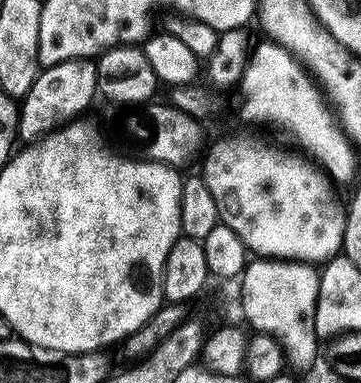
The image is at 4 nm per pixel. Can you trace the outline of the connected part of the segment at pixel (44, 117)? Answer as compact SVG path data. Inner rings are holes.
M69 59L60 65L39 70L32 89L28 89L28 93L20 99L18 139L34 141L67 121L77 120L81 116L78 114L88 110L97 95L98 65L94 59Z

